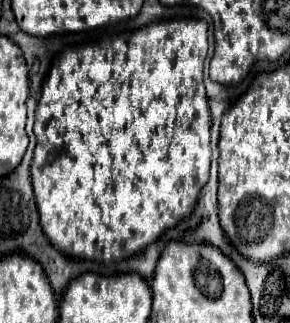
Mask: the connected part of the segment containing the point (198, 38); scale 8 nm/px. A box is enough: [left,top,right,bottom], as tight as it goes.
[33,20,211,262]

